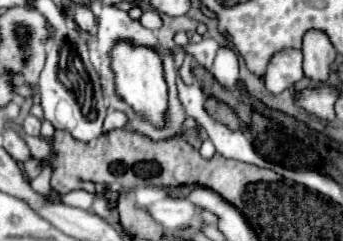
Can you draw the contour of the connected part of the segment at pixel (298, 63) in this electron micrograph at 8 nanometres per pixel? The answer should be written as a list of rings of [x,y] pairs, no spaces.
[[[283,49],[271,57],[263,75],[265,87],[271,93],[281,93],[293,87],[303,77],[303,55],[299,49]]]

